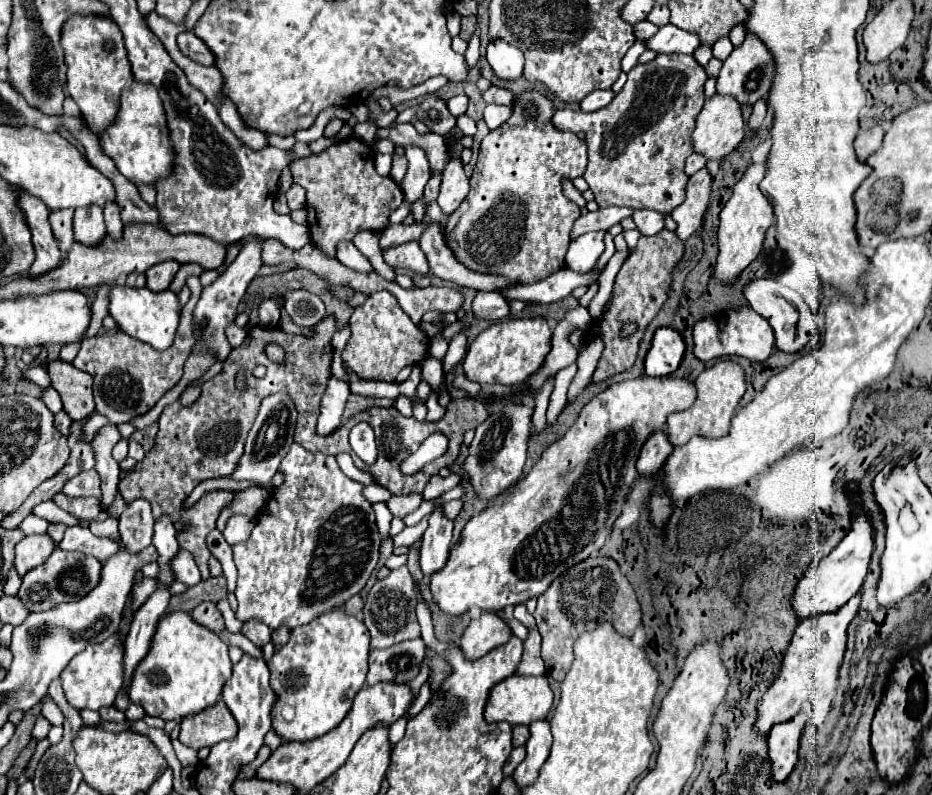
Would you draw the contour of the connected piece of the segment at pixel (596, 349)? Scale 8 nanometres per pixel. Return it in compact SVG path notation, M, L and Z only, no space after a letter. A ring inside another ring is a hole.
M597 337L585 347L585 351L579 353L579 357L577 357L579 371L577 371L577 375L569 387L569 399L575 399L575 395L579 395L579 391L581 391L581 387L585 387L585 383L589 381L589 377L597 369L597 363L601 359L603 349L605 349L605 343L601 337Z

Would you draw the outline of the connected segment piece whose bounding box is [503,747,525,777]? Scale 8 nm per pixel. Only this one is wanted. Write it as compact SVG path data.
M515 747L515 749L511 751L511 755L509 755L509 759L507 759L505 767L503 767L503 773L505 773L505 777L513 775L515 767L517 767L517 765L519 765L523 759L525 759L525 747Z

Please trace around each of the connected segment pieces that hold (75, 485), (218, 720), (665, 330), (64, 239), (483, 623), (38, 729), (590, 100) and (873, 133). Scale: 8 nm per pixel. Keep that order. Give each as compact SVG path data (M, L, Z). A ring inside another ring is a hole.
M95 469L79 473L75 479L71 479L65 489L65 495L69 497L95 497L101 499L101 485L99 485L99 473Z
M219 699L215 707L209 707L199 715L189 715L181 721L179 741L187 747L201 749L211 747L225 739L233 739L235 733L237 733L237 721L227 709L227 705Z
M659 327L653 335L651 347L645 357L645 373L651 377L663 377L673 373L685 353L683 337L671 327Z
M51 211L49 213L49 223L53 229L53 235L57 239L57 245L63 253L67 253L73 247L73 211Z
M487 611L469 623L459 645L469 659L477 659L487 655L491 649L507 643L511 637L513 631L507 621L495 611Z
M39 715L39 717L37 717L37 723L35 723L35 729L33 729L33 739L41 741L43 737L47 737L49 729L51 729L51 723L49 723L43 715Z
M593 91L591 95L587 95L583 101L581 101L581 111L599 111L603 107L607 107L611 101L613 101L615 93L613 91Z
M875 125L867 131L861 131L855 139L855 151L857 151L857 159L859 161L865 161L869 155L873 155L877 149L881 149L883 145L883 127L881 125Z

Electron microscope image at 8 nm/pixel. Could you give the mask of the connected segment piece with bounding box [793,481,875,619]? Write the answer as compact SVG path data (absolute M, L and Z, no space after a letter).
M853 481L847 483L843 489L843 495L851 509L851 531L825 559L821 559L815 567L811 567L805 573L805 577L799 581L795 597L793 597L793 607L795 607L795 613L799 619L835 611L839 605L847 603L847 599L851 599L851 595L855 595L855 591L863 585L865 575L869 573L871 555L875 551L875 527L871 523L871 515L867 515L867 509L863 507L863 501L859 495L859 485Z

